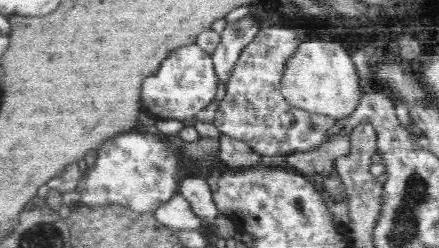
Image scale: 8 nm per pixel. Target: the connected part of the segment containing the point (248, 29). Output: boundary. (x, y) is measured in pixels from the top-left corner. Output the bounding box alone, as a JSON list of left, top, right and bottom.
[212,16,261,84]

